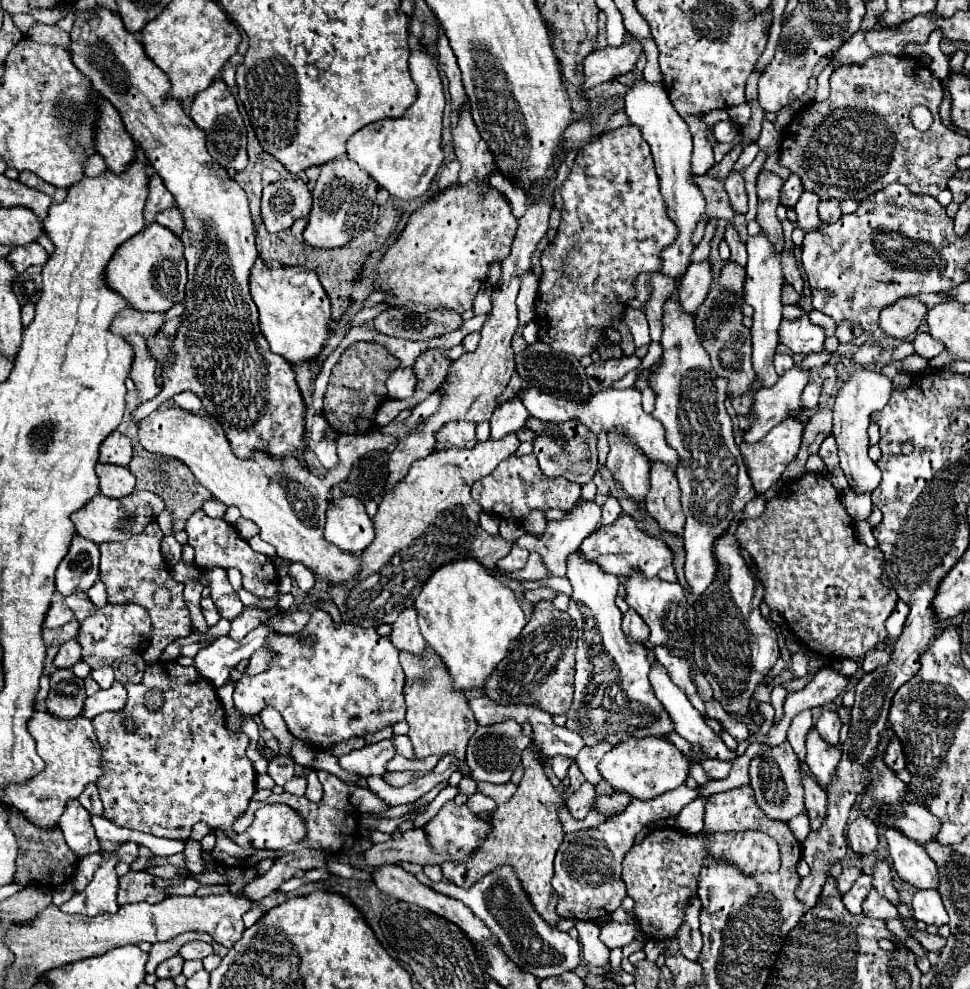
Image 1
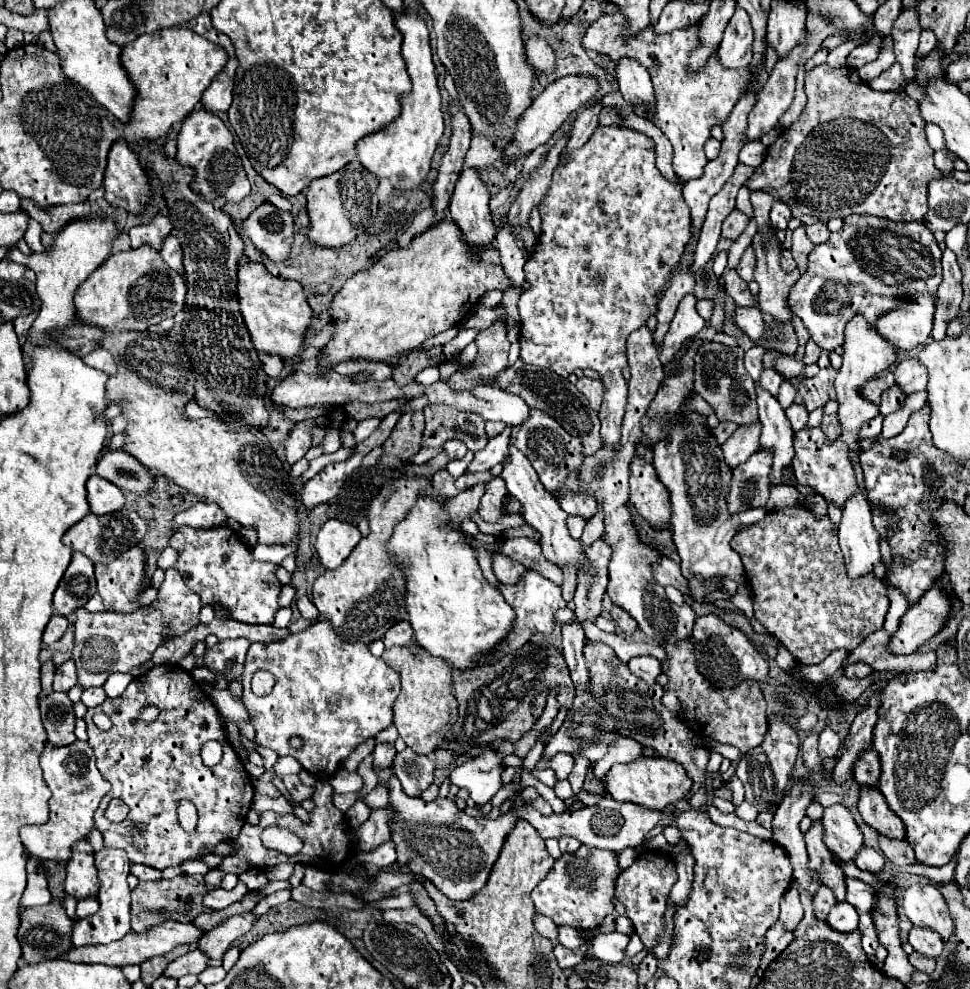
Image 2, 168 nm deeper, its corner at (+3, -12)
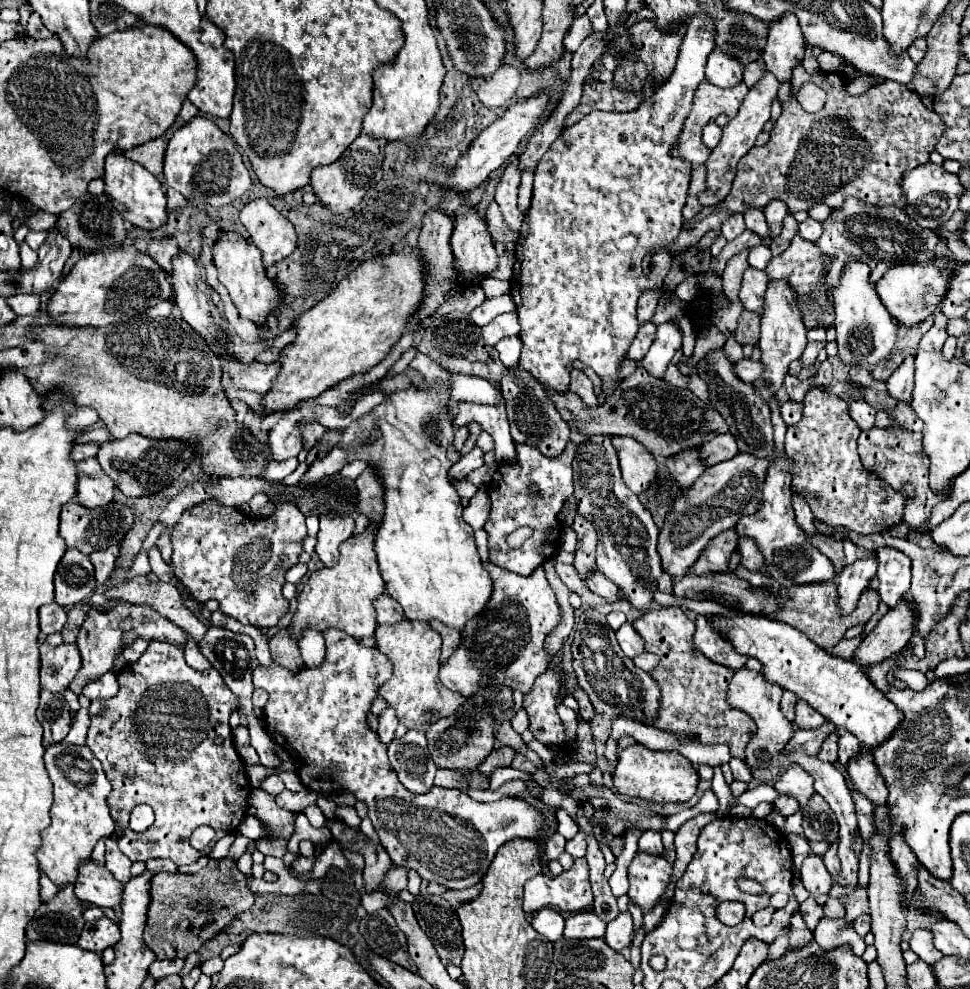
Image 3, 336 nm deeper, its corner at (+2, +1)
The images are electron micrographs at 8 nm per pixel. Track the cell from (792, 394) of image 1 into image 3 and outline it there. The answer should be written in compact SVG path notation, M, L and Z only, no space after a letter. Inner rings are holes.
M728 432L718 434L714 436L714 440L702 444L702 456L708 466L714 466L722 460L730 460L736 452L738 452L738 446L734 444L734 436L730 436Z

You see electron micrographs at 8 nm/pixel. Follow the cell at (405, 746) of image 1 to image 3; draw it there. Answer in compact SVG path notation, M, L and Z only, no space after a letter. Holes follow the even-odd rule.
M408 730L404 738L396 738L388 746L388 758L394 772L398 774L398 780L410 792L422 794L432 788L438 766L434 764L434 760L430 760L424 734Z

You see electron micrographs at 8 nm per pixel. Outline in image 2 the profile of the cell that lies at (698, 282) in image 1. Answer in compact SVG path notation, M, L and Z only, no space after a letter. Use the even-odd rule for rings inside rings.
M691 293L681 299L681 305L677 307L677 313L671 321L671 327L659 351L659 361L663 367L673 361L673 357L677 355L677 351L681 349L687 337L697 335L705 327L705 319L695 311L695 303L697 303L697 297Z

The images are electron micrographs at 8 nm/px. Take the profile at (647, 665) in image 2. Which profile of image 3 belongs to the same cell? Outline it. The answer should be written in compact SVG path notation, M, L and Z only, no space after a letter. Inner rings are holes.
M626 622L620 630L616 630L616 638L618 638L618 642L620 642L622 652L624 652L628 658L634 658L634 656L644 654L642 638L634 632L634 626L632 626L632 624Z

